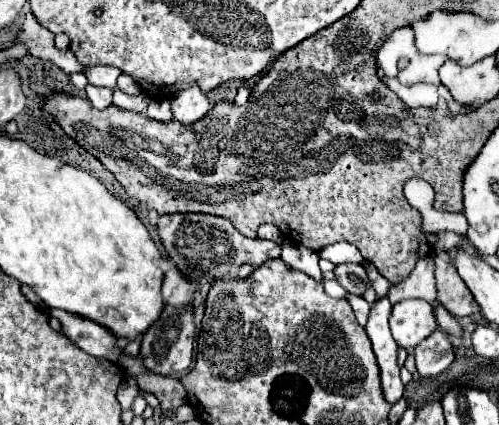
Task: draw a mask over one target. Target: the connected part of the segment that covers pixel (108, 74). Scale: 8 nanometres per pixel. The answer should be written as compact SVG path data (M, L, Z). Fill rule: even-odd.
M93 66L93 68L87 68L83 74L87 76L89 84L107 86L107 88L115 88L117 78L119 78L119 70L111 66Z

